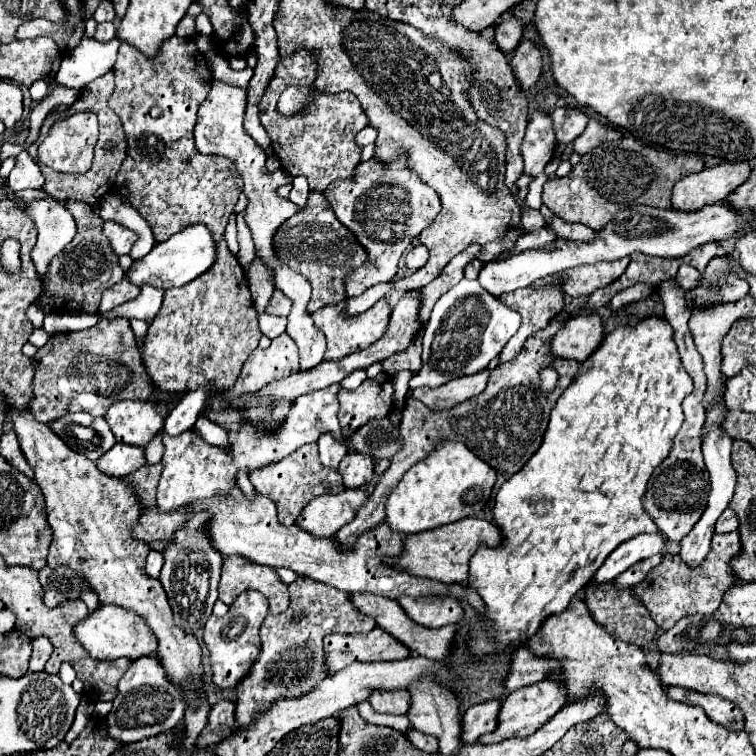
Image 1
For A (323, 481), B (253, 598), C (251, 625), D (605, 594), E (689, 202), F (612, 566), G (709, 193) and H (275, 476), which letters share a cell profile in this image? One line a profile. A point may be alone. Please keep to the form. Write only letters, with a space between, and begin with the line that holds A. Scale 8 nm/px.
A H
B C
D
E G
F

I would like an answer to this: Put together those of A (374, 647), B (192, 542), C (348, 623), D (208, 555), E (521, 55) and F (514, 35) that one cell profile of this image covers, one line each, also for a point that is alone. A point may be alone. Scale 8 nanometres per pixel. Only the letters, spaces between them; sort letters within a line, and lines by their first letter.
A
B D
C
E
F

